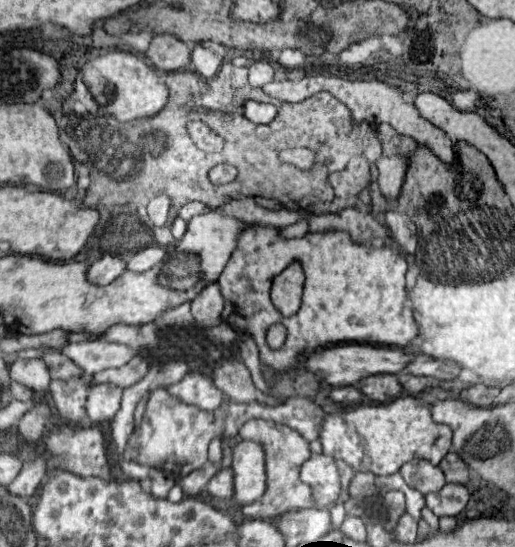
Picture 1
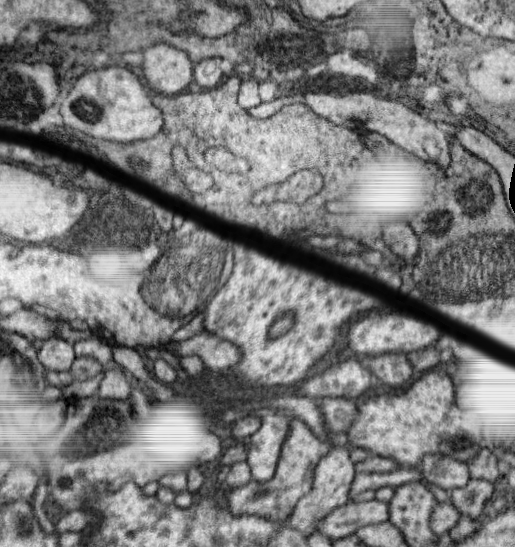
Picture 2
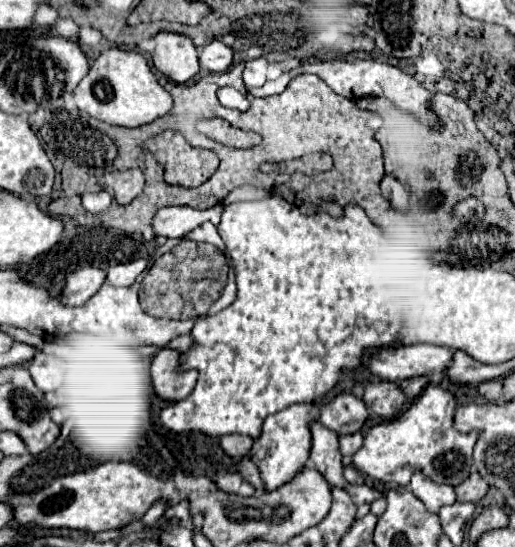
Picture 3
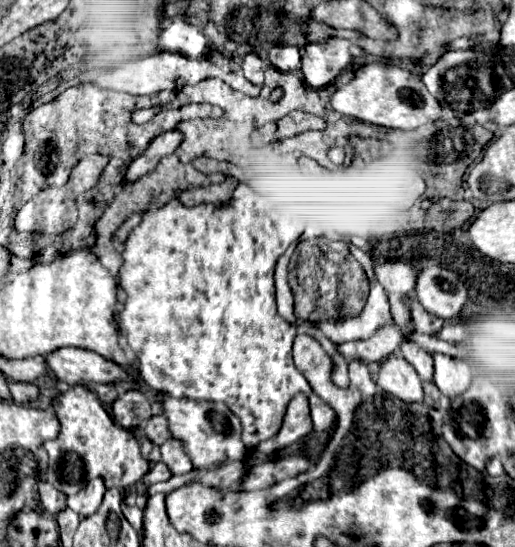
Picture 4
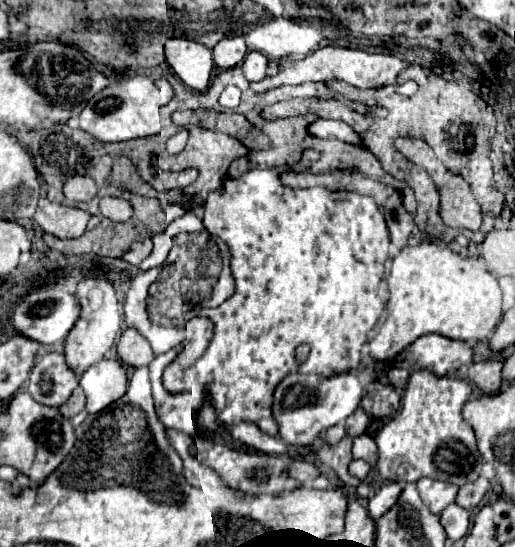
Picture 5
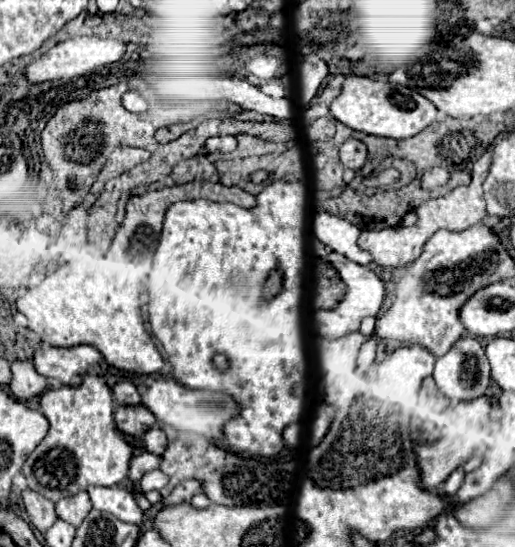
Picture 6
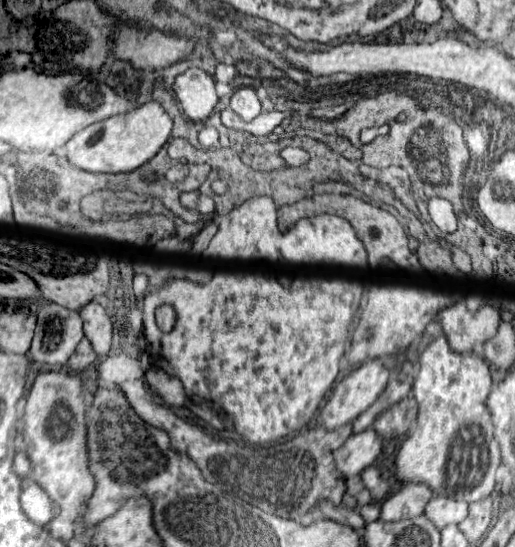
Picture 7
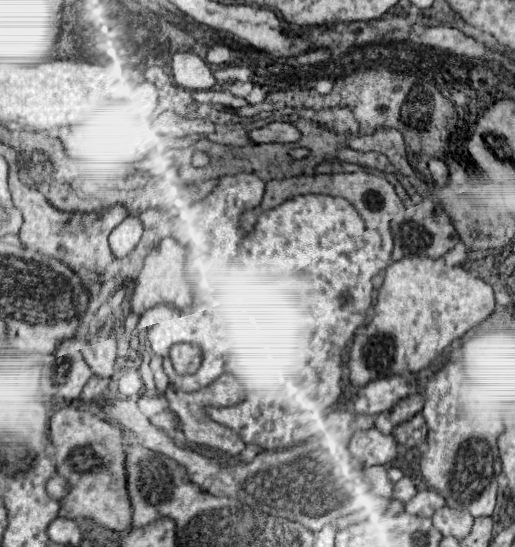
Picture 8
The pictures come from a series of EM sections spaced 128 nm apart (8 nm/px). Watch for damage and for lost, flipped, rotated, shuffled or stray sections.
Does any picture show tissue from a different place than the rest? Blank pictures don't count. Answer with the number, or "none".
none

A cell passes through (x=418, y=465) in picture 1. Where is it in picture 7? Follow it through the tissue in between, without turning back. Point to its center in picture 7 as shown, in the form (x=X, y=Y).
(x=443, y=512)

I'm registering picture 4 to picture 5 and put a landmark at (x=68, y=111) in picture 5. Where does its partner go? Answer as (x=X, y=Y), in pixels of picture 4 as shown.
(x=452, y=109)

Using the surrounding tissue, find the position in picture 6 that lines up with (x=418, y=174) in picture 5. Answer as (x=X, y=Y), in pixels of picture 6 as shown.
(x=117, y=190)

